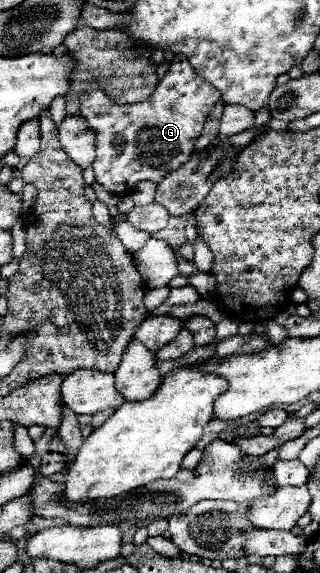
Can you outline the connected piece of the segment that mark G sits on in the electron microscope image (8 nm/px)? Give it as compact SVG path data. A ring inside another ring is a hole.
M175 54L175 58L171 60L169 72L159 80L149 100L141 104L115 104L115 100L103 92L101 84L91 82L89 88L81 92L81 112L87 118L89 128L95 130L97 134L97 158L93 162L97 182L101 182L111 194L117 194L117 196L127 194L127 188L135 188L143 180L151 180L159 184L167 172L181 168L189 160L191 152L195 150L193 148L195 140L201 136L205 118L209 110L215 106L215 102L219 100L221 96L217 88L213 88L209 82L197 76L189 60L181 54Z

